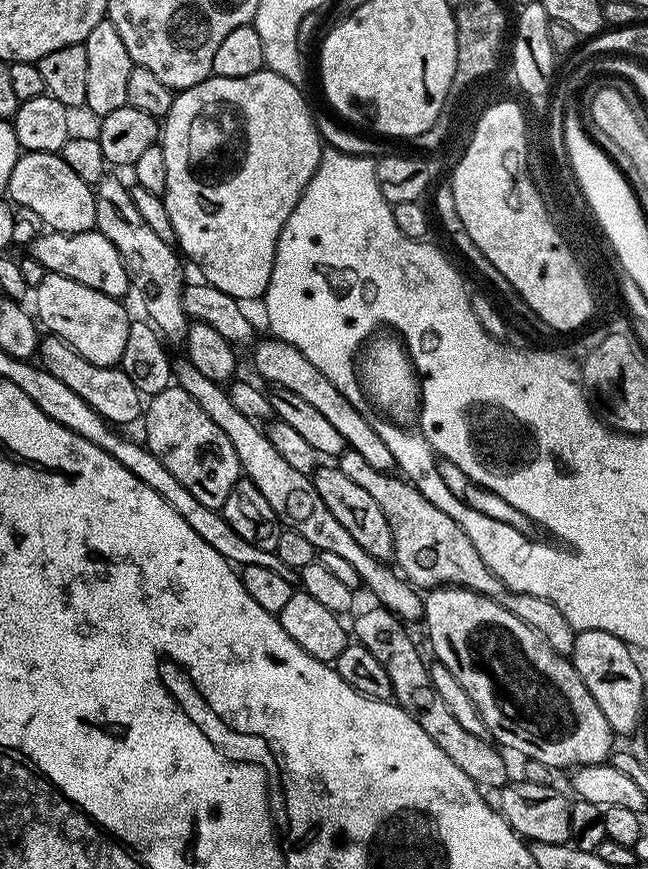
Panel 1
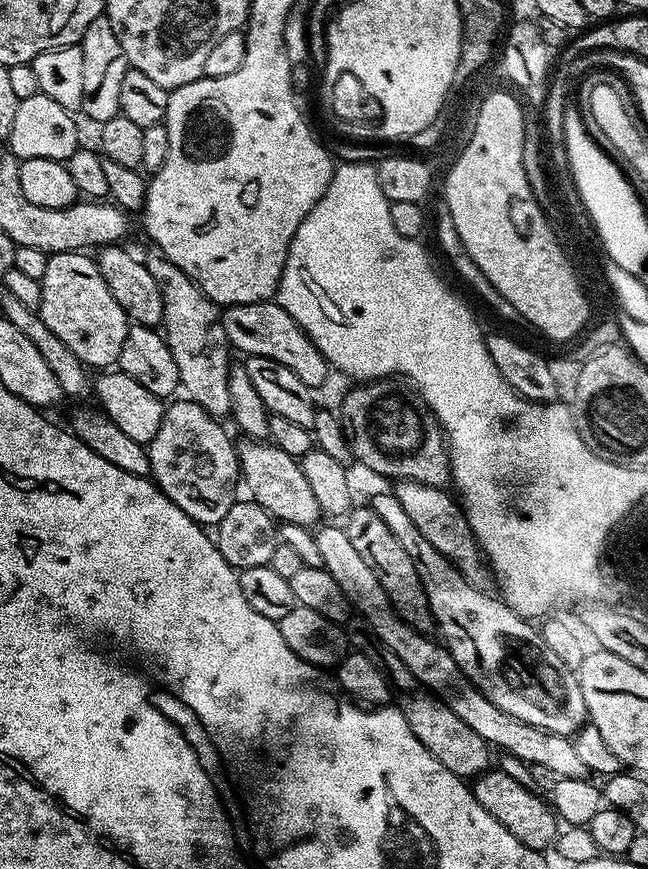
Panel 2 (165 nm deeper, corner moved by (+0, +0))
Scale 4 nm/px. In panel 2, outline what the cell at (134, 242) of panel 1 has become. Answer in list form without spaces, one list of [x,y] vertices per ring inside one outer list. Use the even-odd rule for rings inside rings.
[[[153,254],[152,257],[147,257],[146,263],[150,274],[154,274],[154,282],[158,282],[158,290],[162,290],[162,335],[170,346],[170,354],[174,354],[175,364],[178,365],[178,378],[183,395],[202,406],[206,414],[217,418],[227,417],[232,411],[228,379],[234,356],[230,351],[226,330],[222,330],[221,309],[165,256]]]

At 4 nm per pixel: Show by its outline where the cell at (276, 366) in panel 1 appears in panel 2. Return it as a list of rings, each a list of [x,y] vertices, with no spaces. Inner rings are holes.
[[[413,480],[395,481],[394,491],[398,502],[402,502],[402,510],[406,510],[410,522],[418,526],[422,538],[426,538],[426,542],[430,542],[430,546],[434,546],[438,554],[452,561],[458,571],[468,579],[468,583],[476,588],[484,588],[487,580],[490,580],[490,569],[487,563],[482,562],[480,543],[476,541],[470,522],[464,517],[464,510],[460,507],[457,497],[444,488],[434,488]]]

